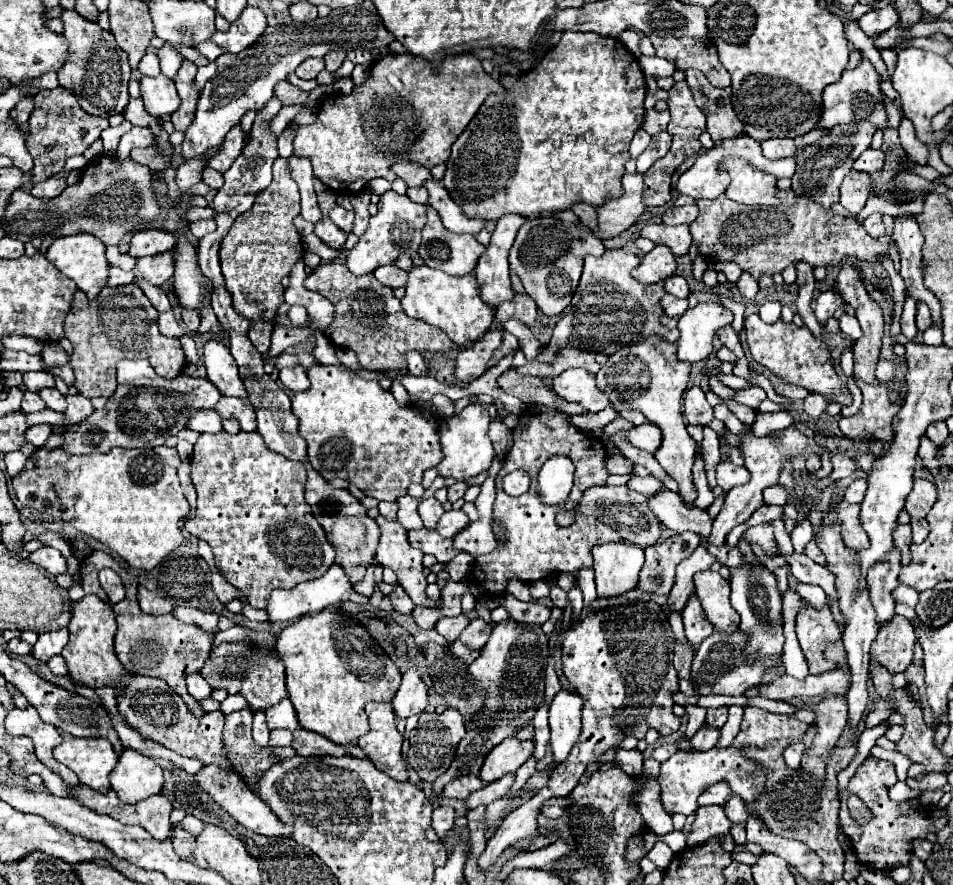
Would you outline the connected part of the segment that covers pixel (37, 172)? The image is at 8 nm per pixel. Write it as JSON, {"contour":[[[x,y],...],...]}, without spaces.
{"contour":[[[58,86],[54,90],[40,90],[34,96],[34,112],[28,120],[26,134],[26,146],[34,158],[32,182],[42,182],[42,178],[58,174],[64,168],[64,160],[68,156],[84,154],[100,138],[100,132],[108,126],[108,118],[84,112],[68,88]]]}

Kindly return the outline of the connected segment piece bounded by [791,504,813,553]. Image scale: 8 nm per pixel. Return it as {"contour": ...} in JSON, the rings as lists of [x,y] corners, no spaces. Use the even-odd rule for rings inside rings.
{"contour":[[[802,504],[802,508],[800,508],[800,510],[804,512],[802,515],[805,517],[805,520],[799,527],[796,527],[791,533],[791,542],[794,551],[797,553],[803,553],[806,544],[813,539],[813,528],[808,520],[808,512],[810,512],[810,508]]]}

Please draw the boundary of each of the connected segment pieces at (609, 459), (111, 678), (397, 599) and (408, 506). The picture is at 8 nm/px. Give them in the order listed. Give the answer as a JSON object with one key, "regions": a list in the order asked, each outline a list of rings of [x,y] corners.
{"regions":[[[[606,454],[606,470],[610,474],[630,474],[632,466],[634,464],[624,454]]],[[[86,594],[82,600],[72,602],[72,618],[68,624],[70,640],[62,650],[70,676],[84,686],[100,688],[100,686],[114,686],[116,694],[120,692],[120,676],[128,670],[122,670],[118,658],[114,654],[114,634],[116,634],[116,620],[112,608],[102,602],[96,594]]],[[[396,588],[392,594],[390,594],[390,602],[392,602],[392,608],[402,612],[402,614],[408,614],[414,610],[414,602],[412,598],[402,590],[402,588]]],[[[400,496],[396,502],[398,502],[398,522],[408,530],[422,528],[422,518],[416,510],[418,500],[412,496]]]]}

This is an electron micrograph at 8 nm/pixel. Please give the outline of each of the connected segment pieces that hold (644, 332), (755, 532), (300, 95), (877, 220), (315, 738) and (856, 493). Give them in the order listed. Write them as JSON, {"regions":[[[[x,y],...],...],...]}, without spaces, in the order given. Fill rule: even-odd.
{"regions":[[[[606,250],[606,254],[600,258],[586,256],[580,284],[572,296],[572,306],[554,326],[550,344],[537,356],[537,360],[553,362],[558,348],[580,348],[612,356],[620,348],[644,342],[650,336],[660,336],[666,342],[676,342],[678,330],[670,330],[660,322],[664,314],[660,306],[660,296],[666,294],[664,286],[636,282],[630,272],[638,264],[638,256],[624,250]]],[[[764,522],[760,526],[754,526],[754,528],[748,528],[742,538],[748,542],[748,544],[758,544],[768,556],[778,556],[778,548],[776,548],[776,540],[774,540],[774,528],[772,528],[772,522]]],[[[288,80],[280,82],[276,88],[274,88],[274,96],[282,102],[282,104],[304,104],[308,94],[300,88],[296,88],[294,84],[290,84]]],[[[870,214],[864,222],[862,222],[862,226],[864,226],[864,230],[870,234],[870,236],[884,236],[884,224],[882,224],[882,214]]],[[[298,728],[294,730],[294,750],[300,756],[346,756],[350,754],[352,748],[356,748],[356,744],[336,744],[316,732],[310,732],[306,728]]],[[[854,480],[844,492],[844,500],[850,504],[860,504],[864,494],[866,494],[866,480]]]]}

